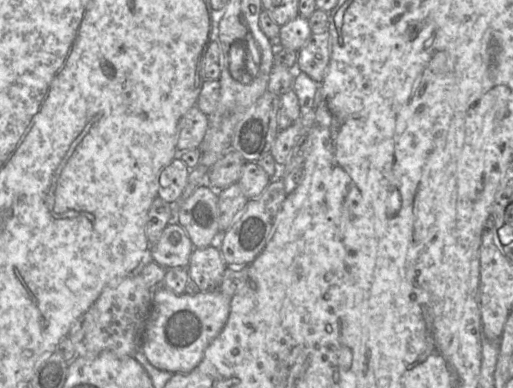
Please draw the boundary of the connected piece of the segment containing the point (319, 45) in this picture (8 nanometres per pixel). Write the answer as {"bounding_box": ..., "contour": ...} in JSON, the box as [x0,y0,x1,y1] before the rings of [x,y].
{"bounding_box":[297,31,330,84],"contour":[[[329,31],[311,34],[307,43],[299,50],[297,70],[307,74],[313,81],[321,84],[330,61]]]}

